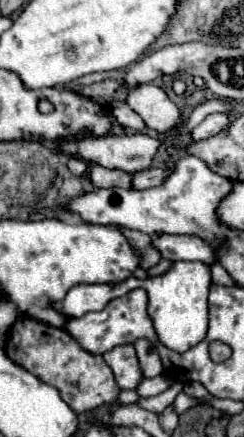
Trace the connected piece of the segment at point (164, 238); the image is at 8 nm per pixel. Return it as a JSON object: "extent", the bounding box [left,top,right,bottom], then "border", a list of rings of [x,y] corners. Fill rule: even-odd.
{"extent":[153,235,217,265],"border":[[[157,235],[153,247],[169,261],[203,261],[209,265],[217,261],[209,243],[193,235]]]}

